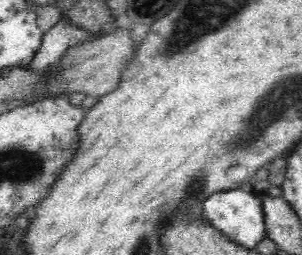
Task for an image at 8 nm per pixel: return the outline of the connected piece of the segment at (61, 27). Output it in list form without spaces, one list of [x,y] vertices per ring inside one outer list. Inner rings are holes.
[[[61,16],[60,21],[43,35],[41,46],[34,54],[27,69],[44,73],[48,67],[58,65],[70,47],[90,40],[94,40],[94,34],[74,24],[70,18]]]

